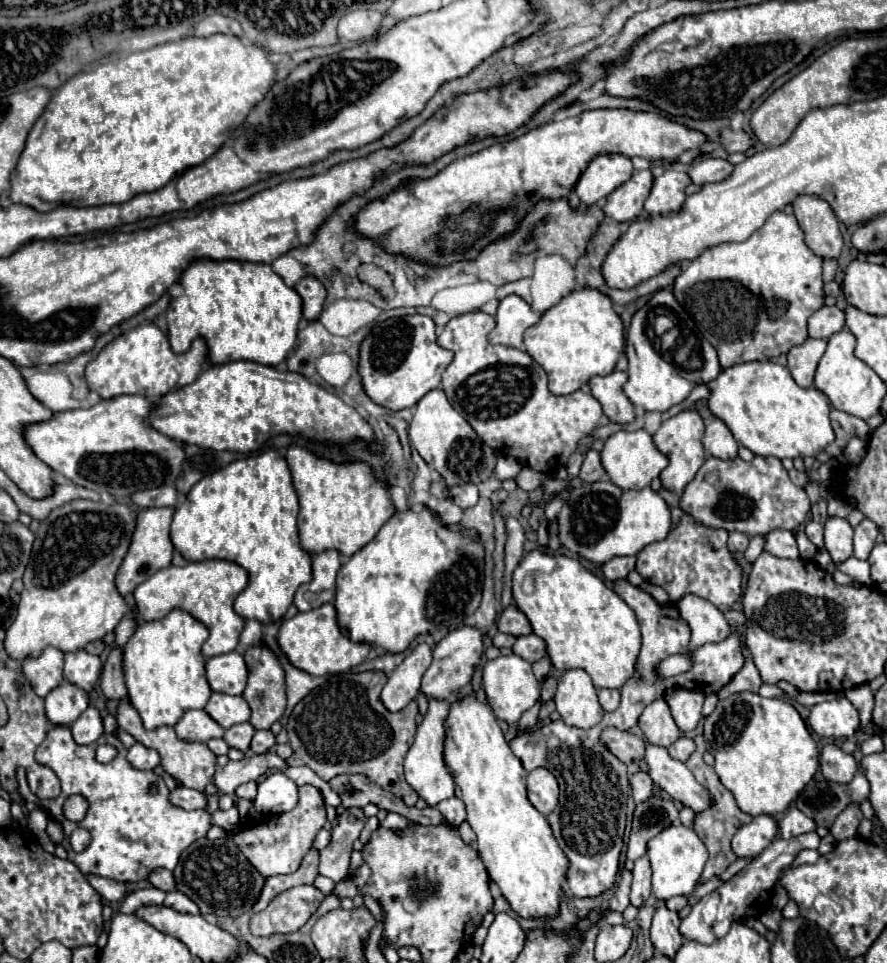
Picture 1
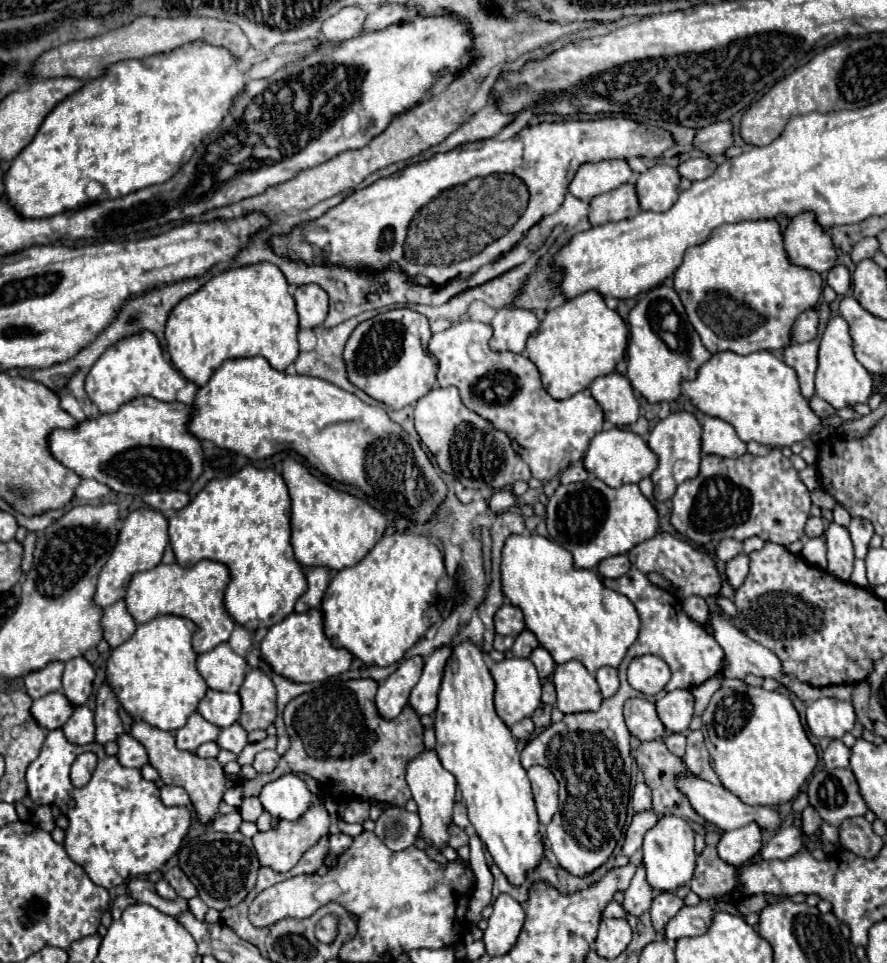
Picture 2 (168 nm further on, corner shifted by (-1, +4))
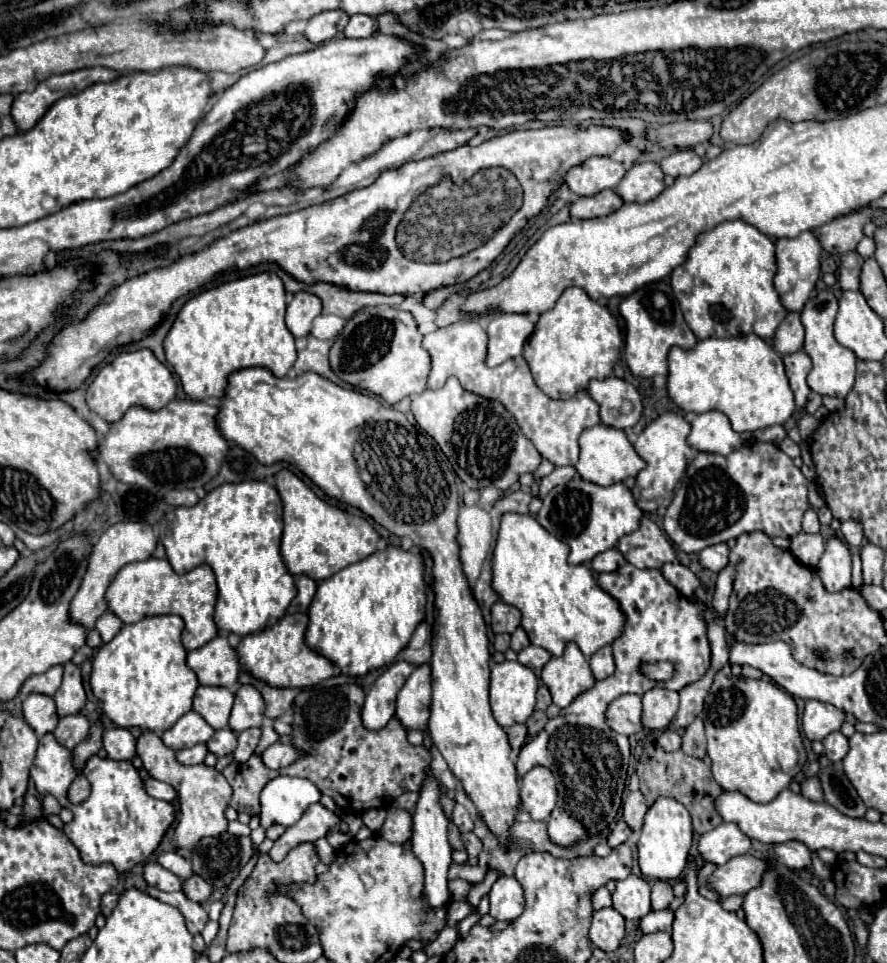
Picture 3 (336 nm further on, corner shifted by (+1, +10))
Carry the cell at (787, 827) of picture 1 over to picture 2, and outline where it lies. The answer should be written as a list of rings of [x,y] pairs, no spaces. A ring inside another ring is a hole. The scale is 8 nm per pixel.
[[[790,825],[790,827],[782,827],[770,841],[766,847],[762,847],[760,857],[762,859],[790,859],[792,855],[802,851],[802,839],[800,839],[800,829]]]

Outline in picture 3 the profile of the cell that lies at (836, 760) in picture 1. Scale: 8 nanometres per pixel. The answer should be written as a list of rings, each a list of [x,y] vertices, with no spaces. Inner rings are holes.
[[[834,731],[834,733],[830,733],[830,737],[824,739],[824,749],[826,749],[826,757],[832,763],[838,763],[846,757],[850,747],[848,747],[848,739],[840,731]]]

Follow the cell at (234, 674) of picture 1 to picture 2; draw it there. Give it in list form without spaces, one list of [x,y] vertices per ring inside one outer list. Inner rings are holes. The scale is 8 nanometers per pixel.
[[[220,643],[212,651],[198,655],[196,667],[210,689],[228,693],[236,693],[242,687],[244,675],[248,671],[246,659],[234,653],[228,643]]]

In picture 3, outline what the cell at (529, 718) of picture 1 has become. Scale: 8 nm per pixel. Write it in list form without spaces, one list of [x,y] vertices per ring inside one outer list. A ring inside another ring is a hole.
[[[516,723],[516,725],[510,725],[510,727],[506,729],[506,733],[508,733],[510,745],[512,745],[512,753],[516,755],[516,753],[520,751],[520,747],[522,747],[522,745],[526,743],[526,739],[528,739],[528,729],[526,729],[526,725]]]

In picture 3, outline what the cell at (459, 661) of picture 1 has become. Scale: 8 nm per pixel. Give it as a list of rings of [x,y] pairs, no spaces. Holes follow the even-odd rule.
[[[424,663],[414,669],[396,699],[396,717],[406,729],[426,729],[432,703],[430,665]]]

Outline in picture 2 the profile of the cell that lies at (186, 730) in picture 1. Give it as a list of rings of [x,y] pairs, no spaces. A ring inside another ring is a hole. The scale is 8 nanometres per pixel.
[[[194,713],[188,723],[176,731],[176,747],[182,751],[196,751],[202,743],[216,741],[220,729],[208,723],[200,713]]]

